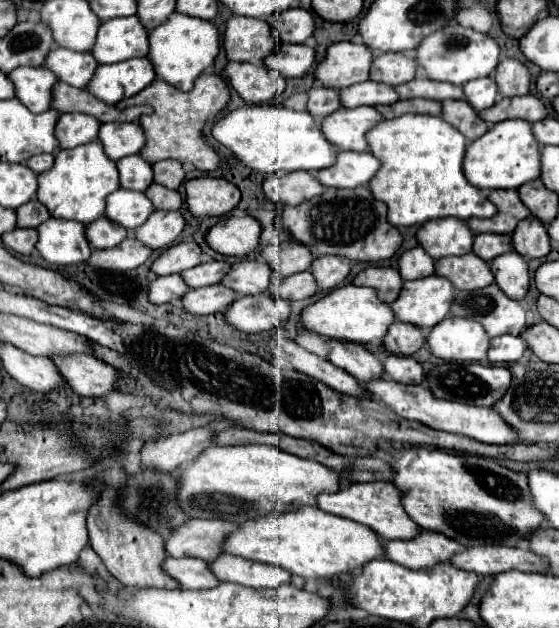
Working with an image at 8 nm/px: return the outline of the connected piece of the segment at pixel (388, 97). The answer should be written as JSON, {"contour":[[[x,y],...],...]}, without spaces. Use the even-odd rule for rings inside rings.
{"contour":[[[361,82],[349,88],[339,90],[339,100],[343,108],[357,108],[357,106],[377,106],[377,104],[393,104],[399,100],[393,86],[377,84],[377,82]]]}

